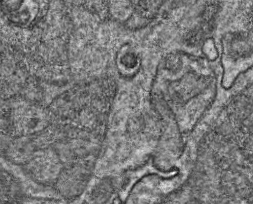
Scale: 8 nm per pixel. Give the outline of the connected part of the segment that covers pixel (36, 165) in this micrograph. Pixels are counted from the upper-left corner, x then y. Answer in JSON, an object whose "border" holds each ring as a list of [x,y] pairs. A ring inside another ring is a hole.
{"border":[[[53,147],[35,149],[32,158],[25,163],[23,167],[32,179],[43,185],[53,185],[64,168],[63,164],[59,160],[56,150]]]}

